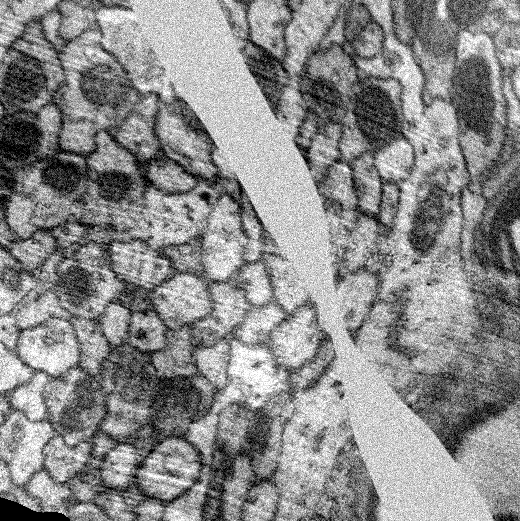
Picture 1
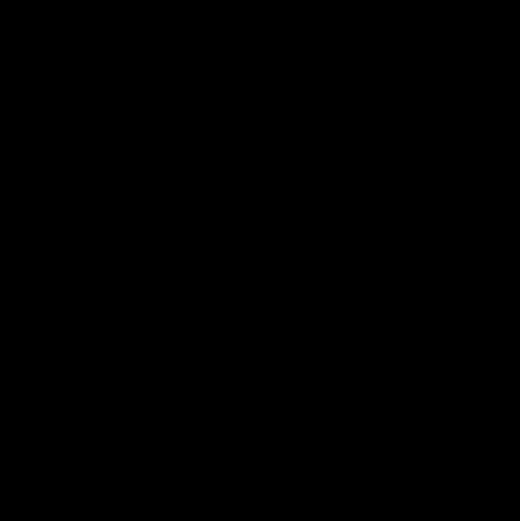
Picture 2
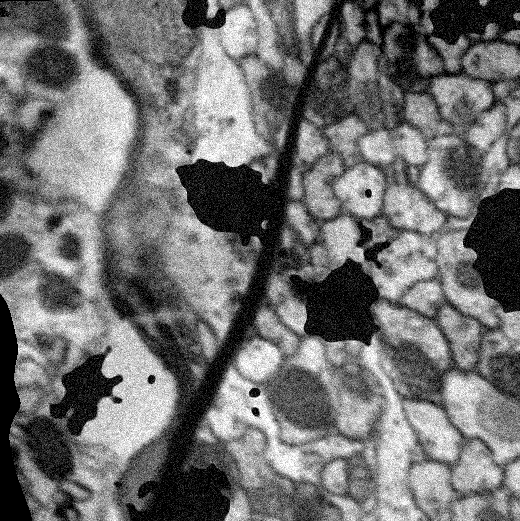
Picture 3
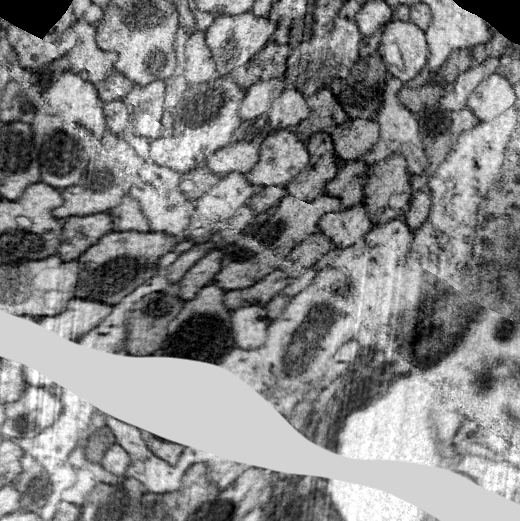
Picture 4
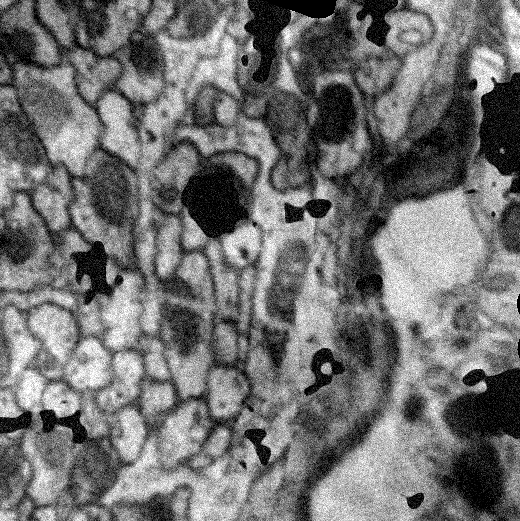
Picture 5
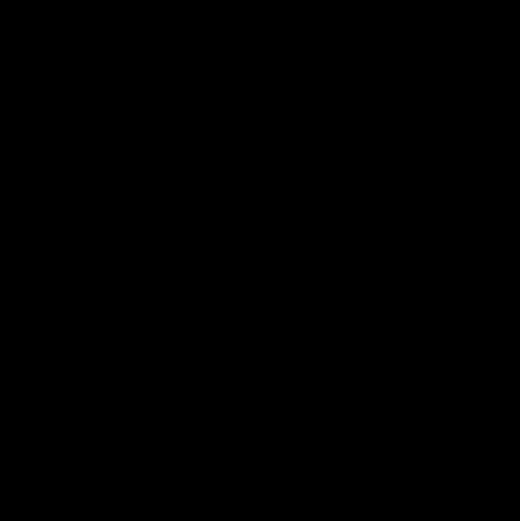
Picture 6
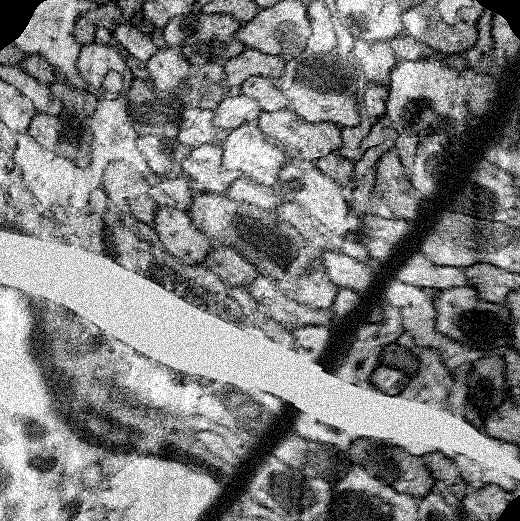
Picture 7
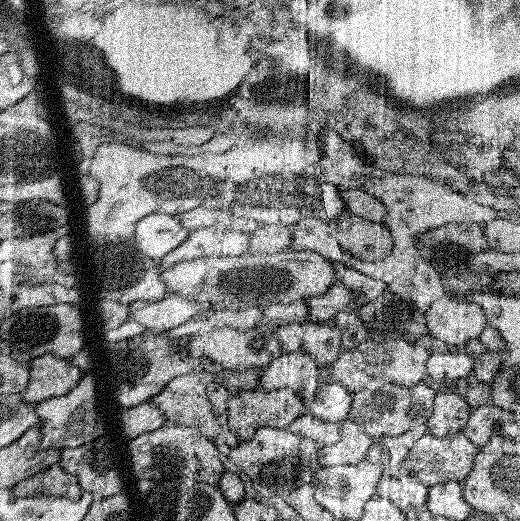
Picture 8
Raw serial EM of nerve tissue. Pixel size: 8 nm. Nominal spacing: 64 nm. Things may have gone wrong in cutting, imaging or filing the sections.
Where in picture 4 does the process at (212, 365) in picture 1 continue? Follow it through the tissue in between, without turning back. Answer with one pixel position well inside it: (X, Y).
(354, 137)

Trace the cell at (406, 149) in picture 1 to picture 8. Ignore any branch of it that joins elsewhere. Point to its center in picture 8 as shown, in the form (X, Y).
(158, 235)

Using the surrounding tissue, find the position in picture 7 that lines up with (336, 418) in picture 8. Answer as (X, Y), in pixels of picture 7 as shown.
(240, 95)

